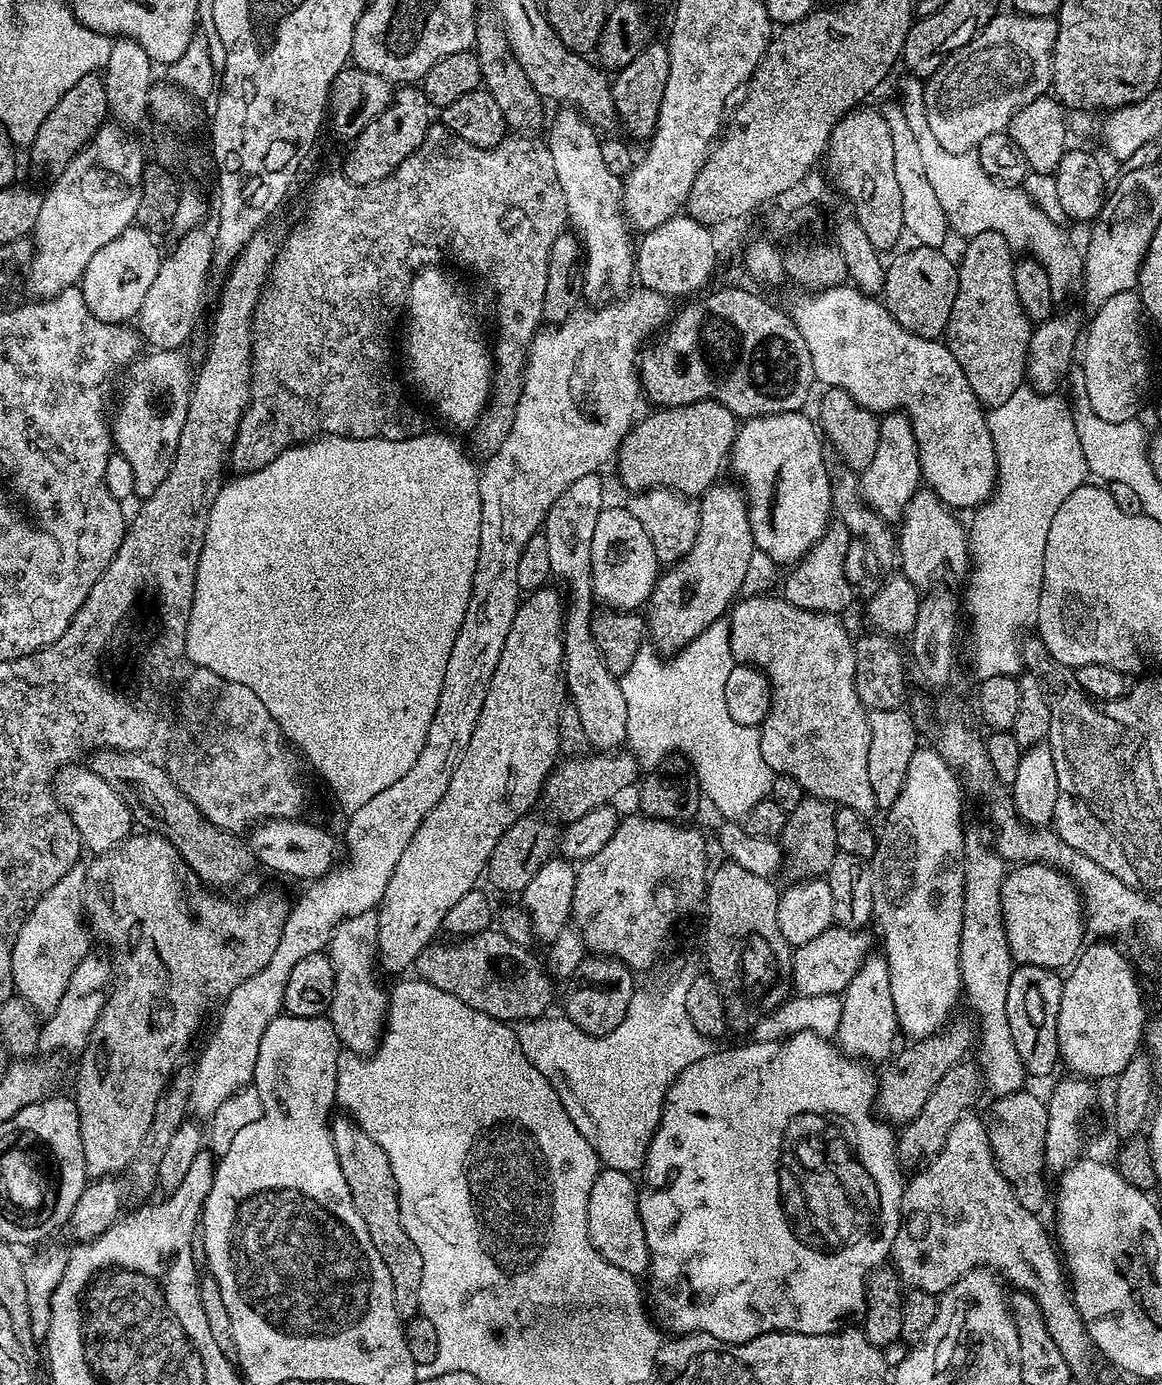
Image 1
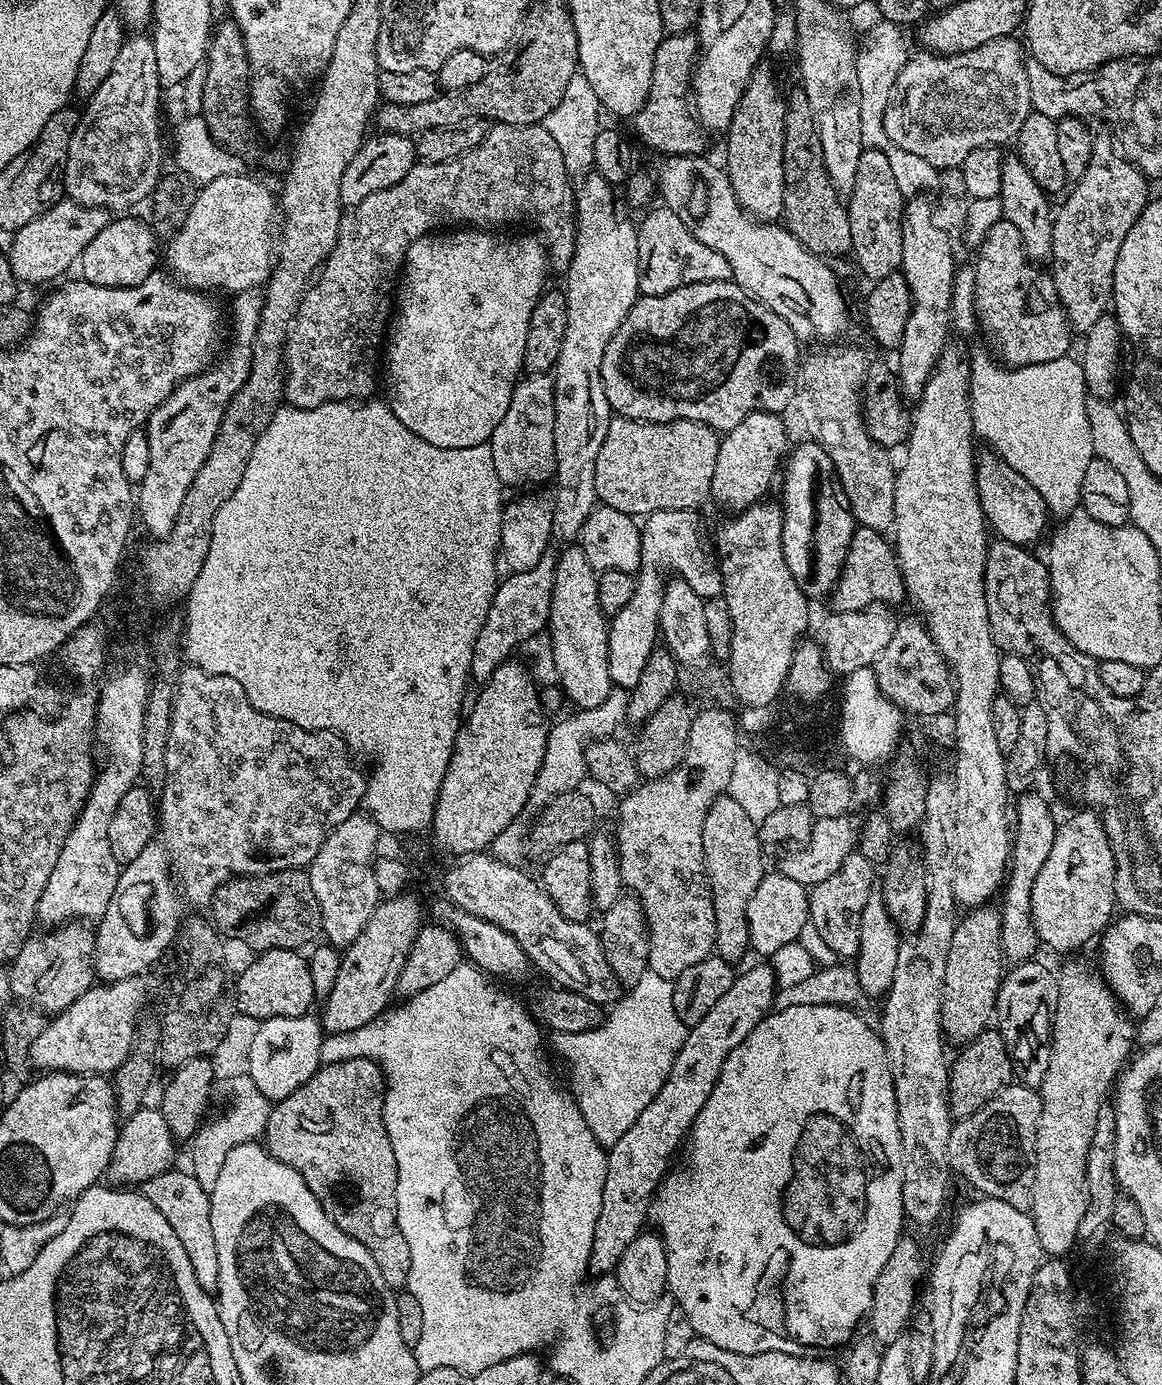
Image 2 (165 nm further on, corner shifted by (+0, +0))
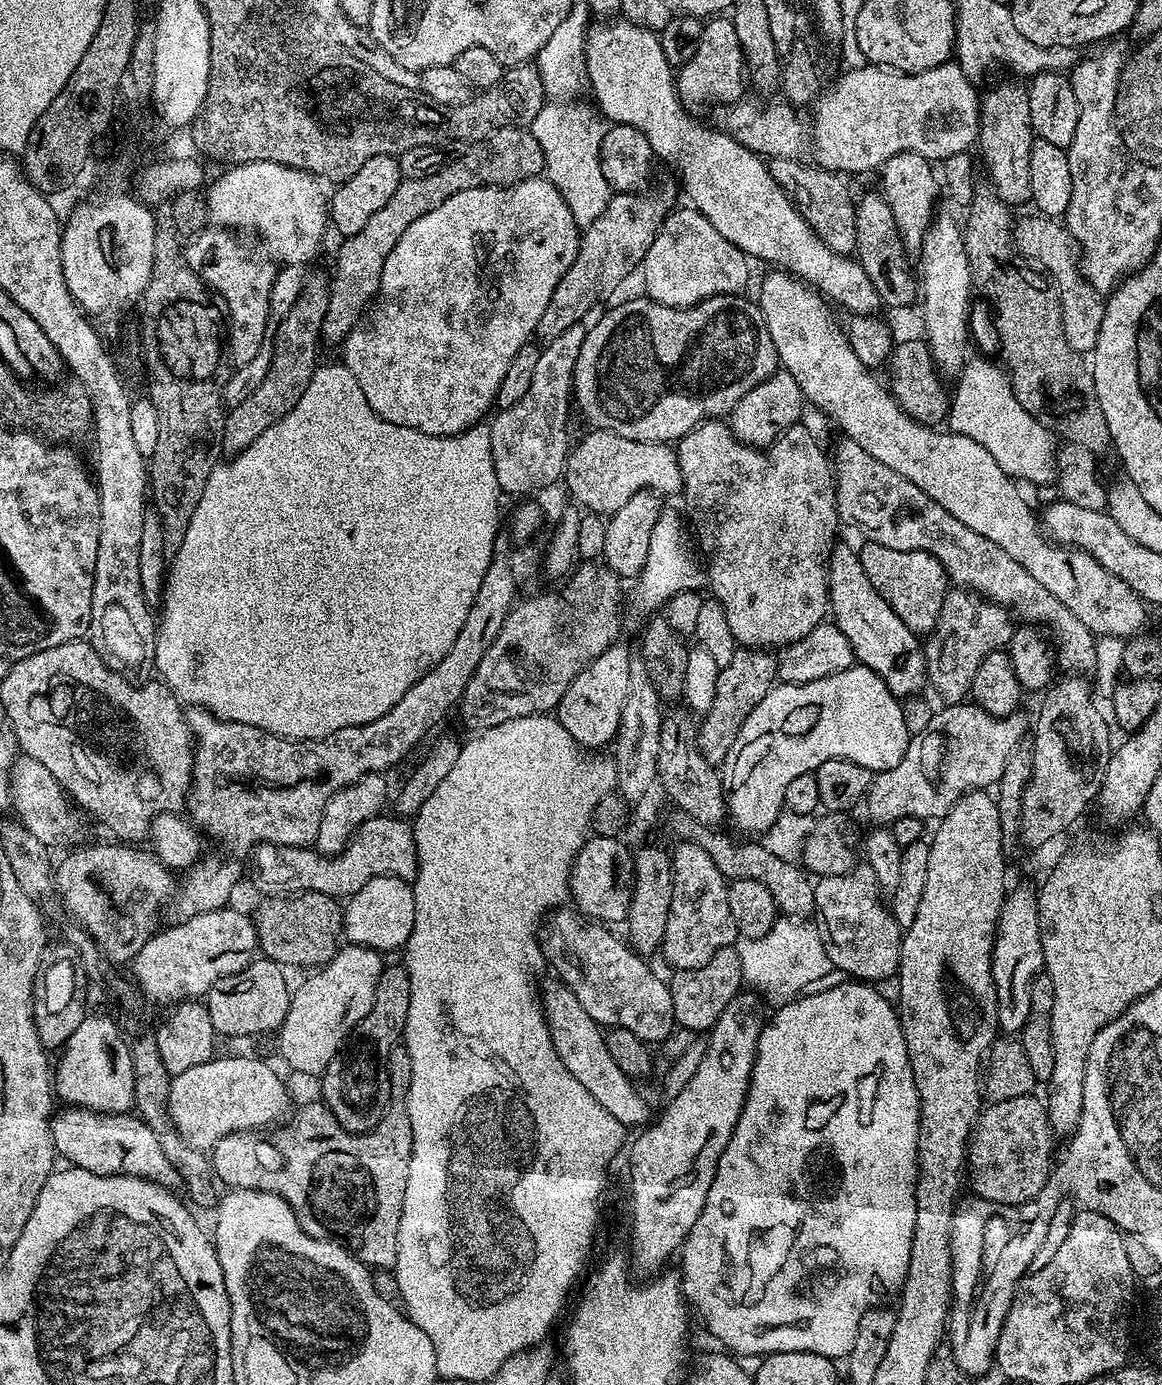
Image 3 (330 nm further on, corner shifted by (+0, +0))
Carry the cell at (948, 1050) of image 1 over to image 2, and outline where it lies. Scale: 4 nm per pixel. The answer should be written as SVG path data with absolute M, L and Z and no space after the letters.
M976 906L956 922L947 955L945 988L942 990L940 1026L956 1046L966 1046L993 1023L996 995L1004 980L1006 957L1000 946L1002 918L996 906Z

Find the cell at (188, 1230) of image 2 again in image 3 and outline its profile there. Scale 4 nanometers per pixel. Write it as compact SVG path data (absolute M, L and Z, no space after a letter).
M64 1106L52 1117L52 1137L57 1153L64 1156L73 1168L81 1168L99 1176L137 1176L143 1180L154 1180L169 1190L181 1183L180 1175L174 1170L170 1158L166 1158L166 1150L162 1150L162 1142L154 1134L149 1124L144 1123L136 1114L118 1112L92 1112L89 1108Z

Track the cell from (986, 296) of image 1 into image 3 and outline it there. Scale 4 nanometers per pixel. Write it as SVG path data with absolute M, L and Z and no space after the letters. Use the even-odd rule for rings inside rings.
M1031 214L1015 221L1012 239L1017 248L1029 261L1037 265L1056 264L1054 284L1060 294L1062 306L1062 326L1070 346L1081 354L1091 353L1098 342L1098 330L1102 330L1105 297L1084 279L1078 263L1078 248L1071 234L1059 219L1051 216ZM1037 260L1037 261L1036 261Z

